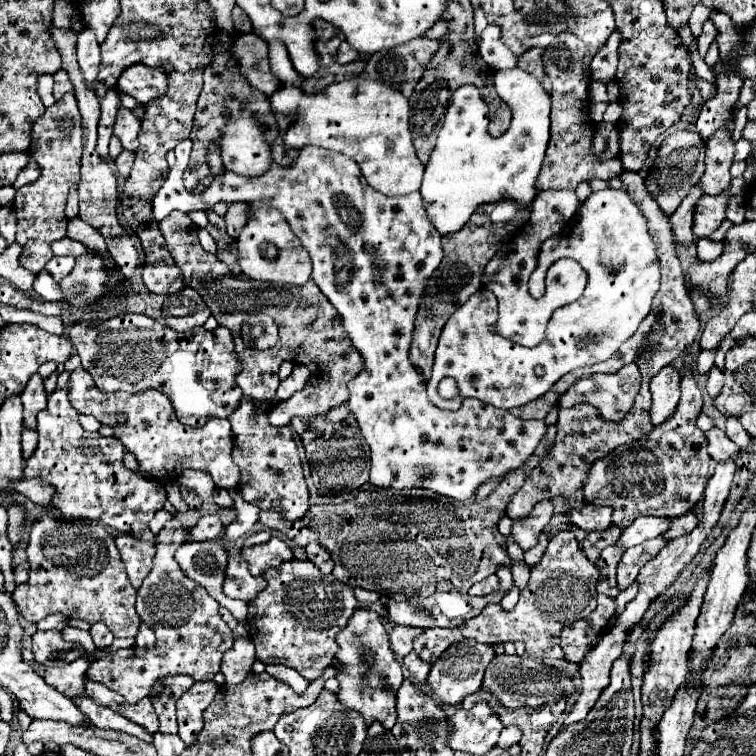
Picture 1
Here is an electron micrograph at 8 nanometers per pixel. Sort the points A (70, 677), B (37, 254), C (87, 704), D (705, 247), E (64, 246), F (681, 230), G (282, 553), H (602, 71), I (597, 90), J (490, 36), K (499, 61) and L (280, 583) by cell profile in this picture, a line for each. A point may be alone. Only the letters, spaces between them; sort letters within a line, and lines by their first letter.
A
B
C
D
E
F
G
H
I
J K
L

